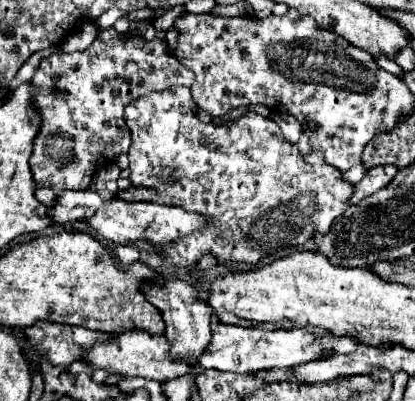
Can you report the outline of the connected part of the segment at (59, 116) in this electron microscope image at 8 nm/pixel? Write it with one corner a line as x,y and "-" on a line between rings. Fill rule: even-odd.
113,27
99,29
95,41
85,51
45,57
33,75
33,103
43,117
31,155
33,179
51,185
55,193
63,189
85,189
85,183
91,181
101,163
127,153
131,133
119,113
125,111
129,101
169,87
190,88
194,82
194,73
179,65
165,39
155,37
145,41
139,33
117,33
-
87,129
91,133
91,153
71,153
71,149
88,151

